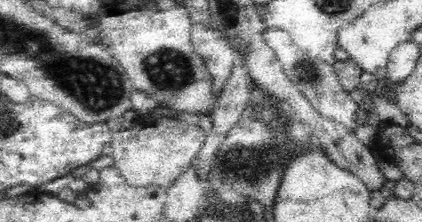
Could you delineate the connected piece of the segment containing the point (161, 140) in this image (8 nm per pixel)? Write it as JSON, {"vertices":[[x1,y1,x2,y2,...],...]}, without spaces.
{"vertices":[[161,117,157,123,141,129,132,126,123,131,117,129,109,146,112,148,111,164,131,184,171,187,175,180,192,167,192,161,205,143,207,133,179,118]]}

